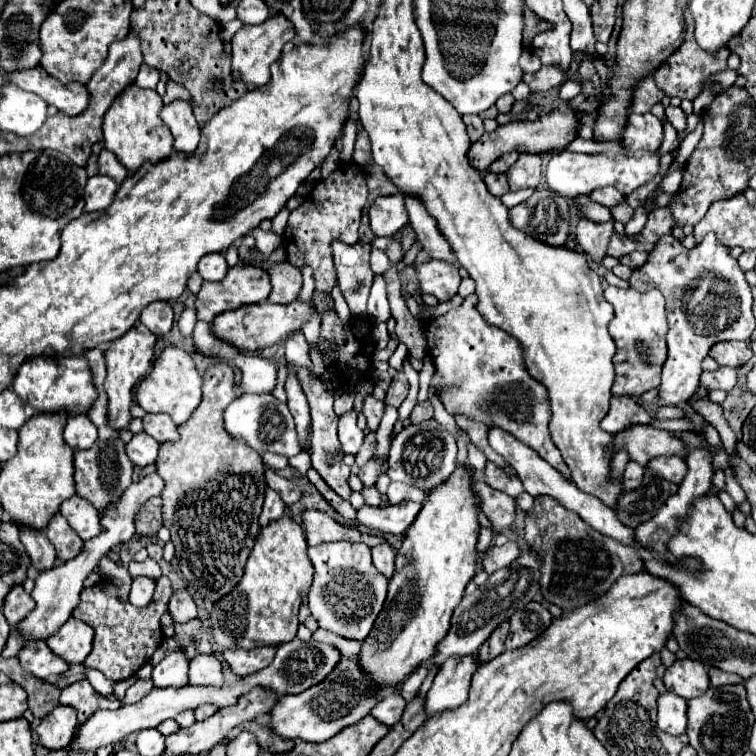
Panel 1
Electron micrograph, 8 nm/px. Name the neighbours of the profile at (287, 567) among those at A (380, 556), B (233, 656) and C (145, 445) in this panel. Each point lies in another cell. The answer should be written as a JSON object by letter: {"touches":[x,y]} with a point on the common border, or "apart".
{"A":"apart","B":{"touches":[249,649]},"C":"apart"}

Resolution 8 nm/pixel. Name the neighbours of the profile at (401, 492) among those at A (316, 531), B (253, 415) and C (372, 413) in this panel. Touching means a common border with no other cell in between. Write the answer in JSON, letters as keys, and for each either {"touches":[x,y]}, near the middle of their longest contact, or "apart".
{"A":"apart","B":"apart","C":"apart"}

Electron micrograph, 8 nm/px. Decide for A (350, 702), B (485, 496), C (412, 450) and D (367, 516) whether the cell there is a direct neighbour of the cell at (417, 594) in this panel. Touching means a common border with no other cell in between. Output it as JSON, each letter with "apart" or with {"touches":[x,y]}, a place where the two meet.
{"A":{"touches":[366,674]},"B":{"touches":[474,492]},"C":{"touches":[445,481]},"D":{"touches":[415,519]}}

